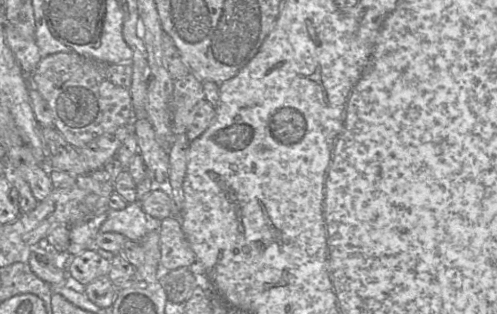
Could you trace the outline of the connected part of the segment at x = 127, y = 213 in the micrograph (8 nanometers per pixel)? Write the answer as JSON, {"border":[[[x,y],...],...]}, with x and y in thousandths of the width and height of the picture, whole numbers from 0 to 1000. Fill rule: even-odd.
{"border":[[[260,646],[245,669],[219,669],[199,739],[239,742],[256,764],[286,768],[298,739],[318,729],[322,704],[298,688],[284,646]]]}

